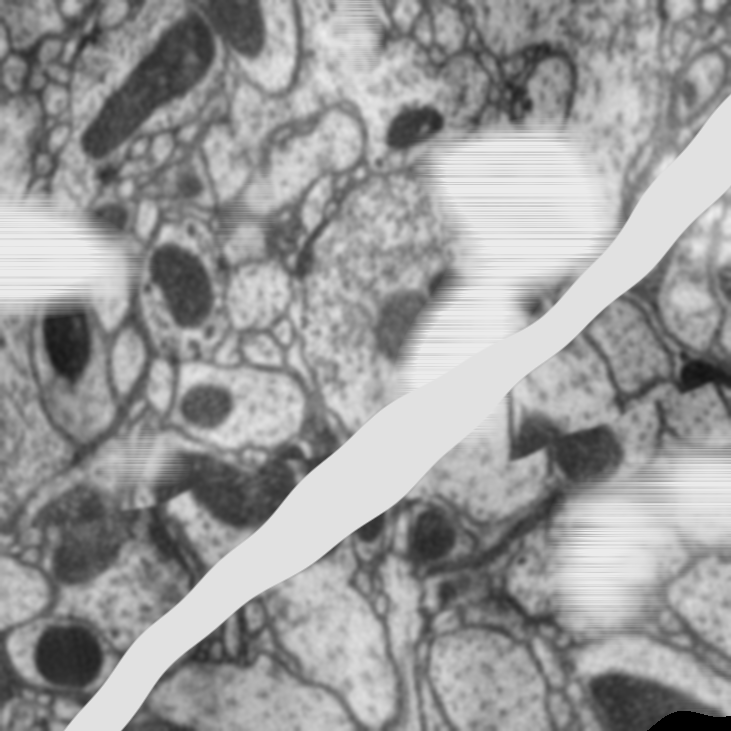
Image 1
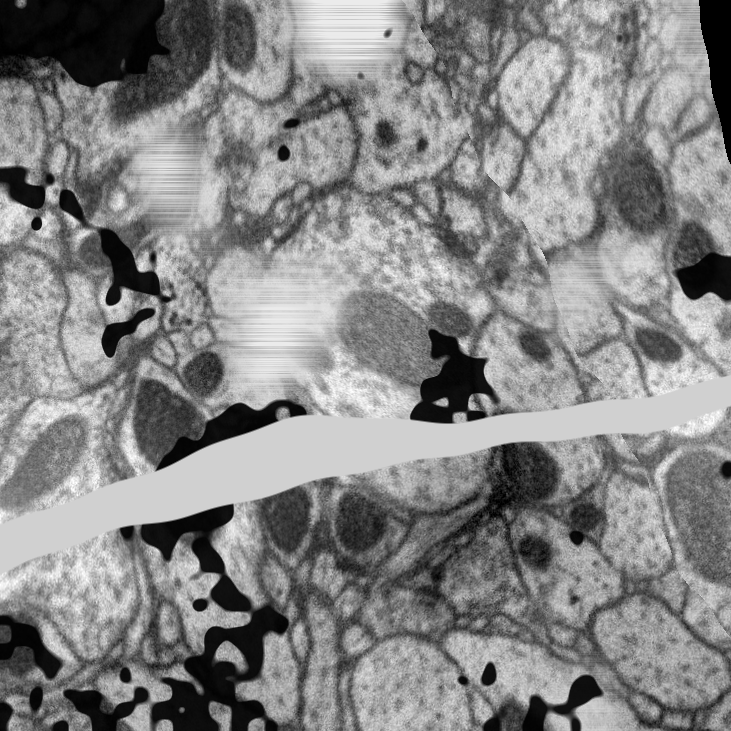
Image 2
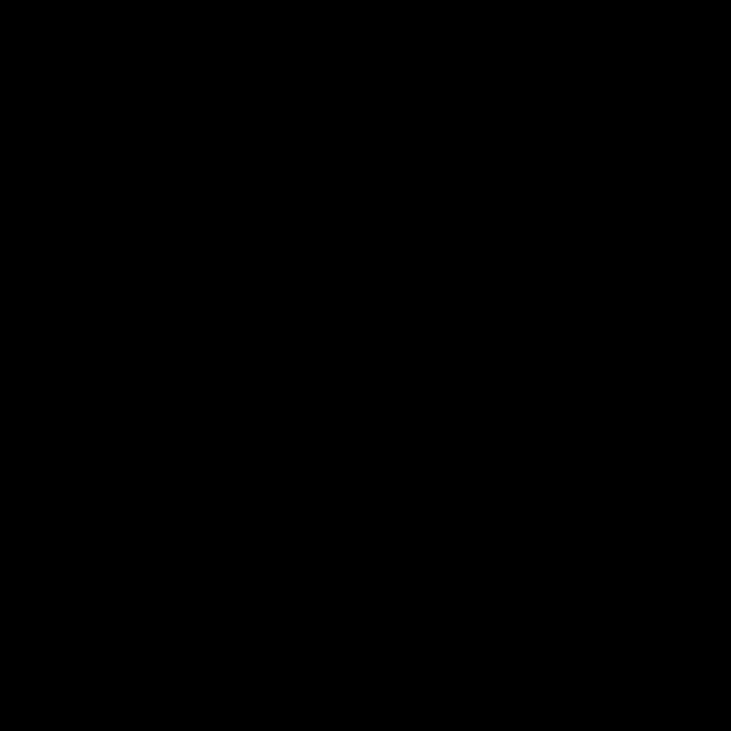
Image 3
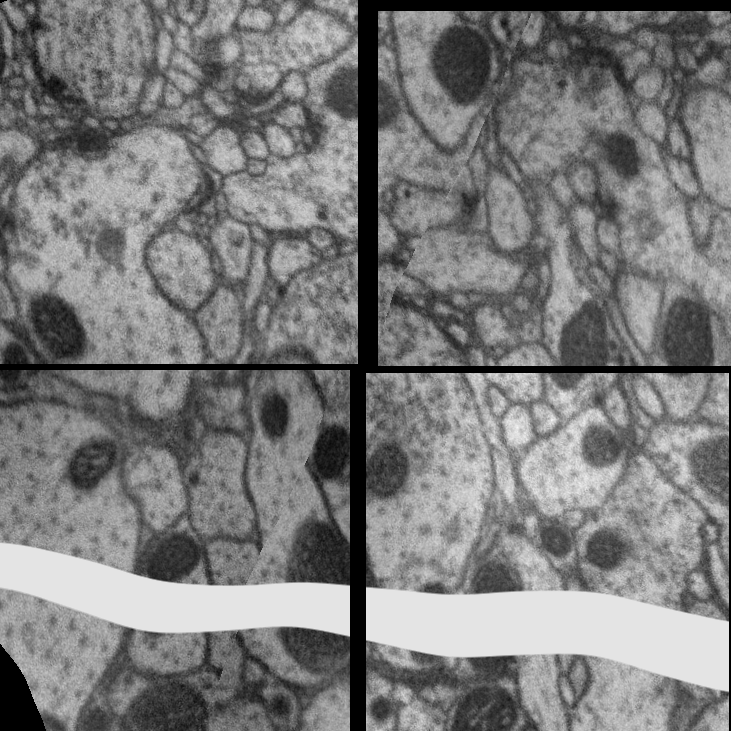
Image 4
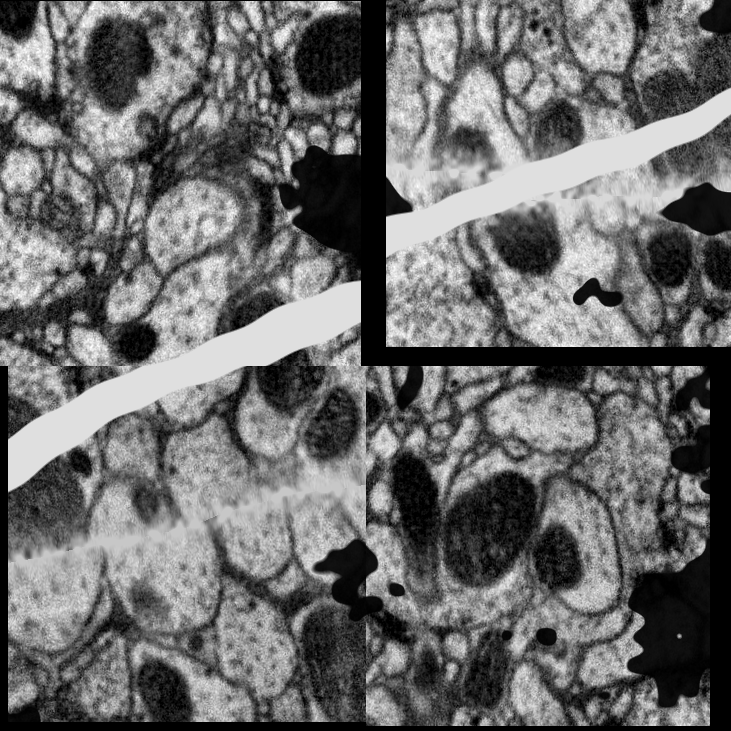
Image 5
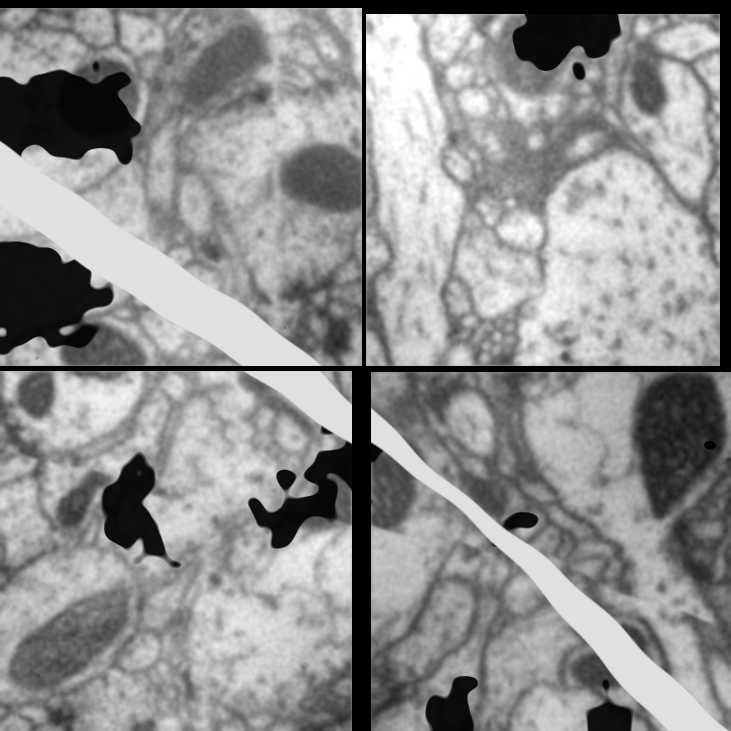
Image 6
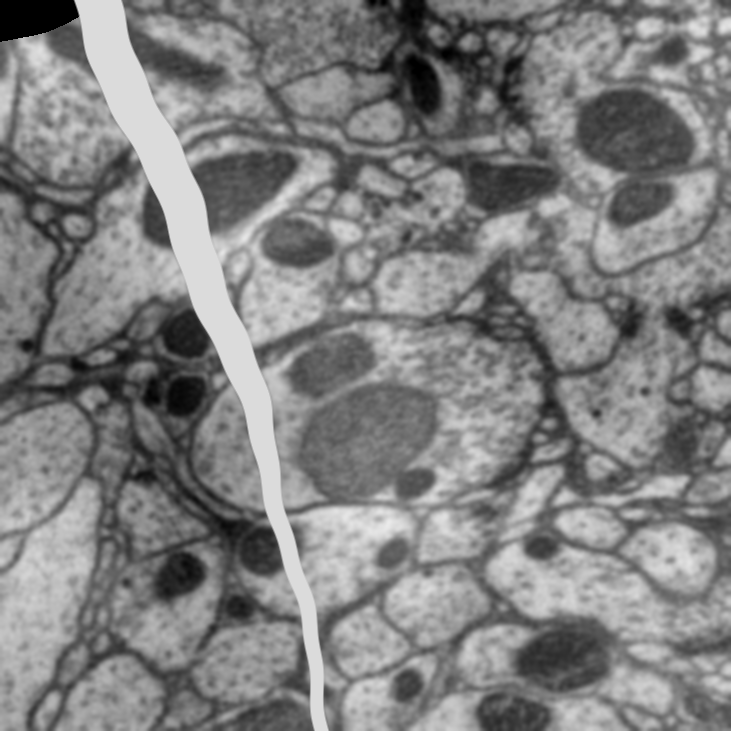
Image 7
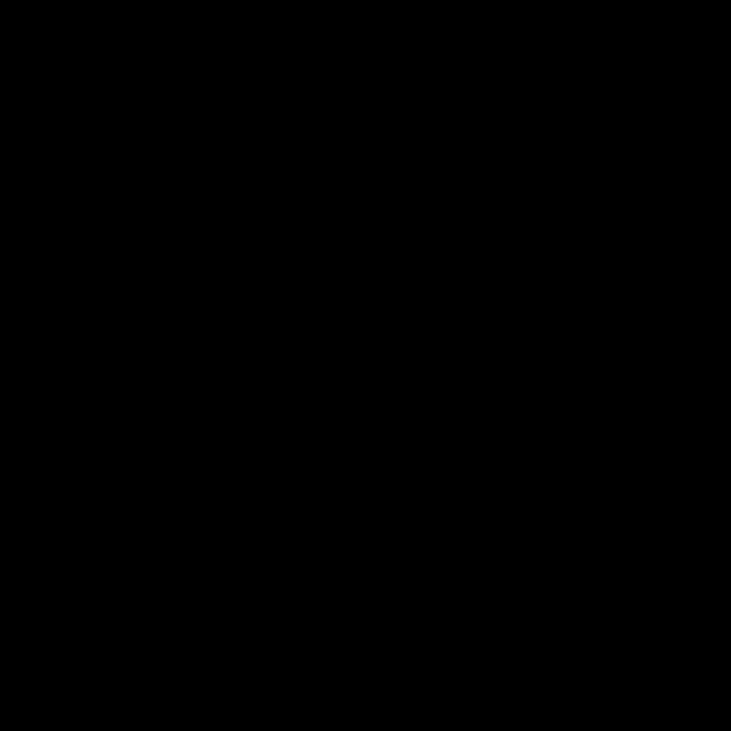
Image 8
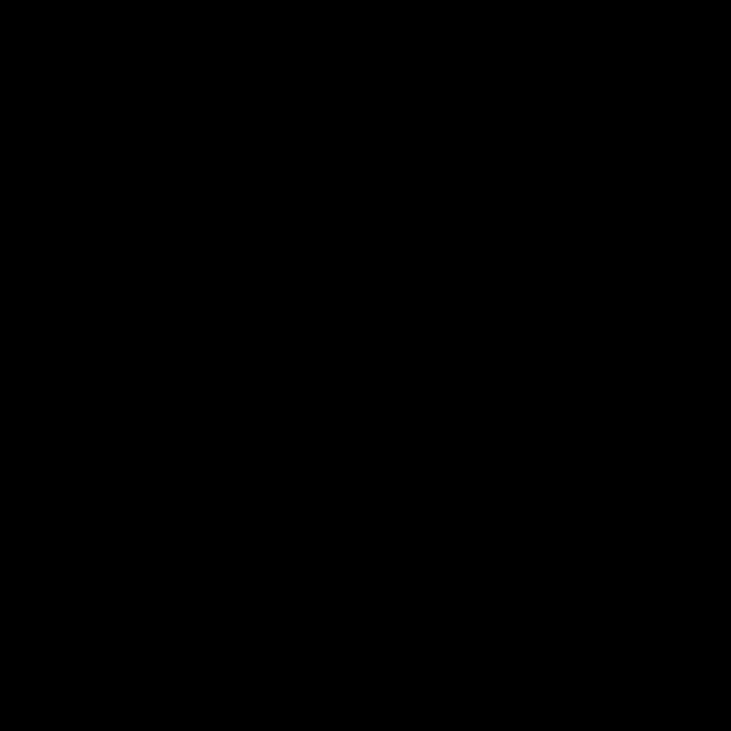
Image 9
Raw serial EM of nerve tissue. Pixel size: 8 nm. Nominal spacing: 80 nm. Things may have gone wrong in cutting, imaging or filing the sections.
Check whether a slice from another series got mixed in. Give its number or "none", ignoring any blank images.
6

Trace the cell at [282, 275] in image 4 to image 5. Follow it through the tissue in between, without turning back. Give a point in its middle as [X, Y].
[89, 347]

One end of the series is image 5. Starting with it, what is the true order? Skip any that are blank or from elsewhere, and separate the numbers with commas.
5, 7, 2, 1, 4

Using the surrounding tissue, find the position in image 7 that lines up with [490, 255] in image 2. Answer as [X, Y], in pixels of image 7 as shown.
[509, 508]

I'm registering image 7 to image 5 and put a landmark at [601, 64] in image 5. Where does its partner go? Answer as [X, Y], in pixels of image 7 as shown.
[380, 286]

